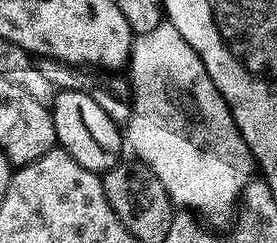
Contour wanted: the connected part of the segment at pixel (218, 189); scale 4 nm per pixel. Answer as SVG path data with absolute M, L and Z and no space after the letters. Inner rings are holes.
M162 20L158 26L151 28L151 32L134 37L128 74L133 81L133 90L131 86L129 120L123 126L124 145L133 149L132 157L136 161L145 163L155 176L159 176L159 180L163 180L163 188L167 188L174 207L196 212L214 227L224 227L234 217L241 191L254 177L255 163L231 116L229 105L215 88L211 76L207 76L203 60L199 60L195 48L179 36L179 28L175 28L175 24Z

